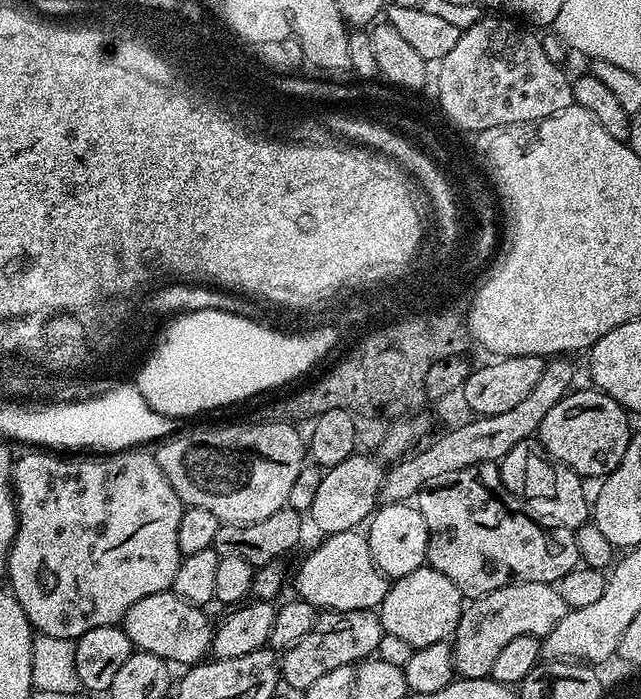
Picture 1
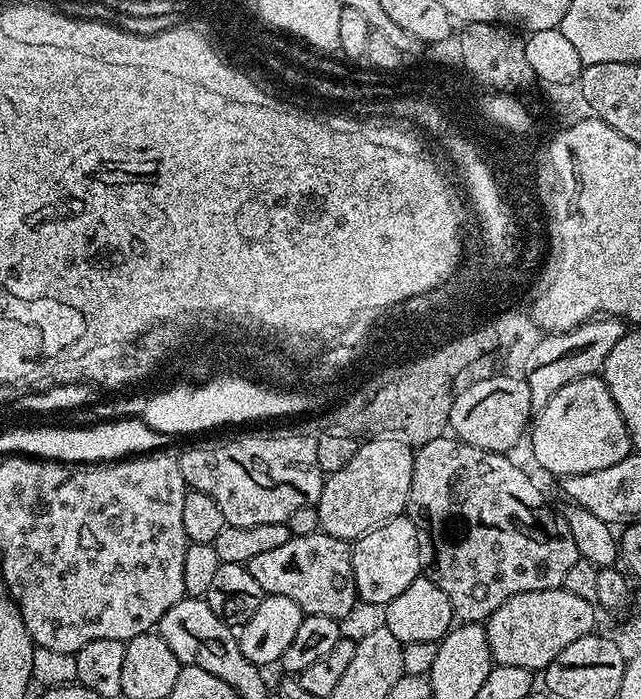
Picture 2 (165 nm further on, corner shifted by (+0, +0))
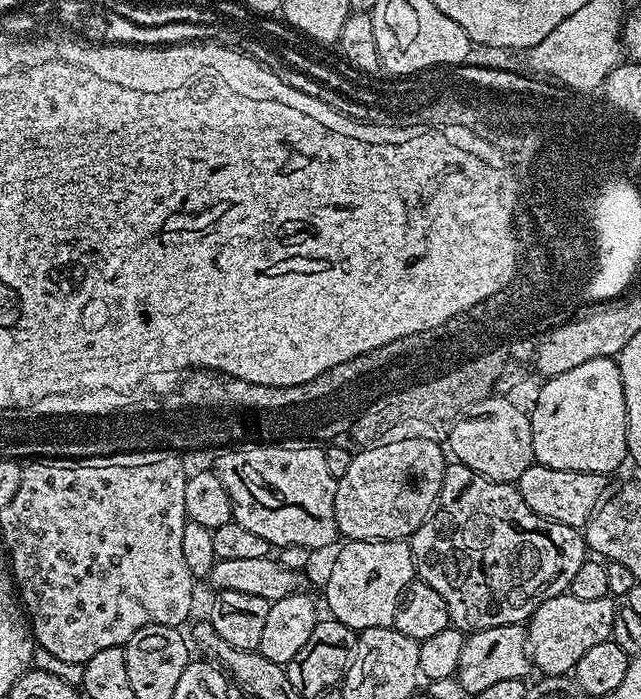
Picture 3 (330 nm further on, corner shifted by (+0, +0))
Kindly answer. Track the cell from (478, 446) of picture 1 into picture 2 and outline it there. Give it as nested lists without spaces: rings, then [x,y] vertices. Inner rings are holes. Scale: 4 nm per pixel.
[[[601,316],[565,332],[541,335],[526,365],[533,413],[539,414],[546,402],[550,402],[550,398],[554,398],[558,390],[562,390],[562,386],[570,386],[570,382],[597,375],[603,369],[606,354],[614,350],[625,331],[625,321],[614,316]]]

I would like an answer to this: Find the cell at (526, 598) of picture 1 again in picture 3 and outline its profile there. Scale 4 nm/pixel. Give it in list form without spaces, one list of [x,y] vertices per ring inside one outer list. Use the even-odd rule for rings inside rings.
[[[570,595],[555,596],[546,598],[538,610],[526,622],[528,633],[528,654],[533,665],[541,668],[544,676],[567,676],[575,669],[578,658],[590,650],[590,646],[598,646],[598,642],[606,642],[612,639],[614,630],[614,618],[616,617],[617,601],[611,595],[606,598],[586,602],[583,598],[574,598]]]

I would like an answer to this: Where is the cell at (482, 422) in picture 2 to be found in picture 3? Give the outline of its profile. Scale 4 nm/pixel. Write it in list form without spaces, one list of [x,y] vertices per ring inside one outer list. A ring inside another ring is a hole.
[[[494,400],[473,408],[467,419],[459,419],[452,424],[446,441],[446,448],[454,455],[455,463],[464,464],[477,477],[497,480],[499,484],[519,481],[522,470],[535,461],[534,438],[532,437],[532,417],[528,412],[516,412],[515,404]]]

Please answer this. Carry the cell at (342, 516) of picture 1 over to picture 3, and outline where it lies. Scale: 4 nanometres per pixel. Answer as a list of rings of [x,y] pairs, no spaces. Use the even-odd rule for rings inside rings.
[[[406,438],[402,442],[357,451],[346,474],[336,482],[336,531],[348,540],[407,541],[430,515],[440,493],[446,452],[437,441]]]

